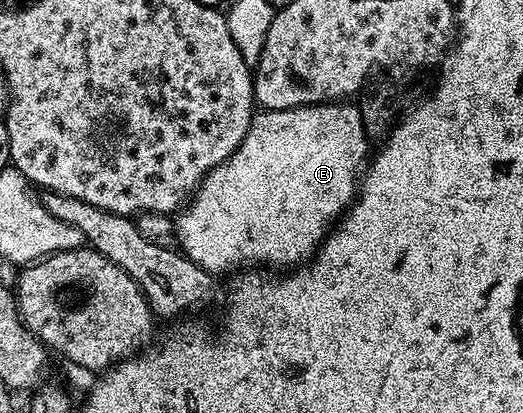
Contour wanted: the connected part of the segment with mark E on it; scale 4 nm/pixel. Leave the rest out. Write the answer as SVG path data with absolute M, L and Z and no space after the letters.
M351 102L256 111L241 146L204 178L189 203L178 213L175 220L178 247L194 264L212 274L230 268L263 266L259 264L268 264L271 270L294 269L315 255L333 225L350 208L361 183L361 169L369 156L367 147L363 119Z

